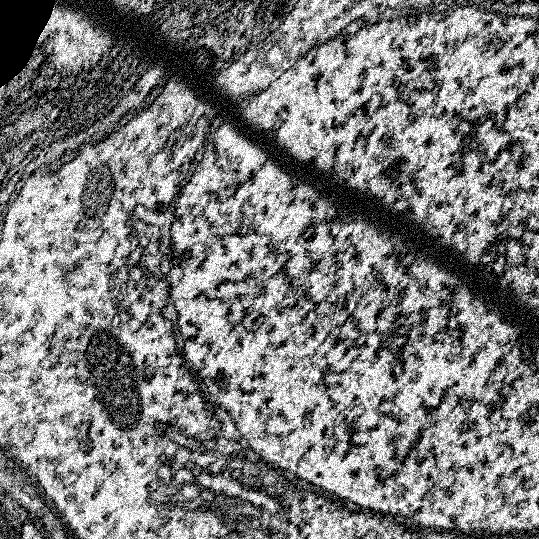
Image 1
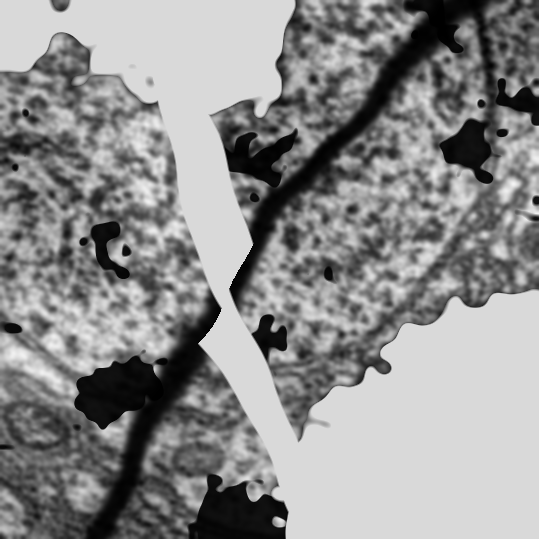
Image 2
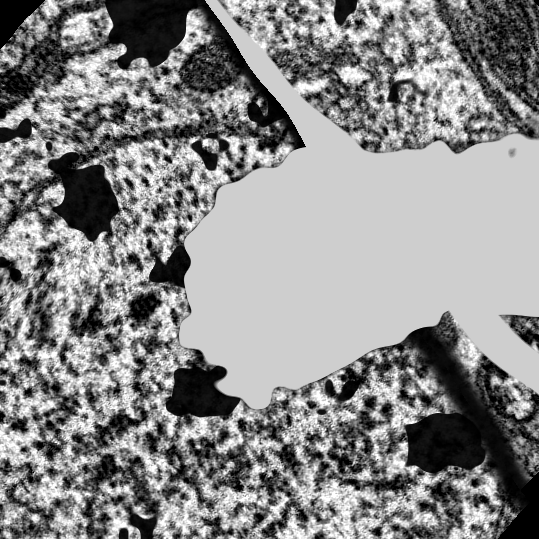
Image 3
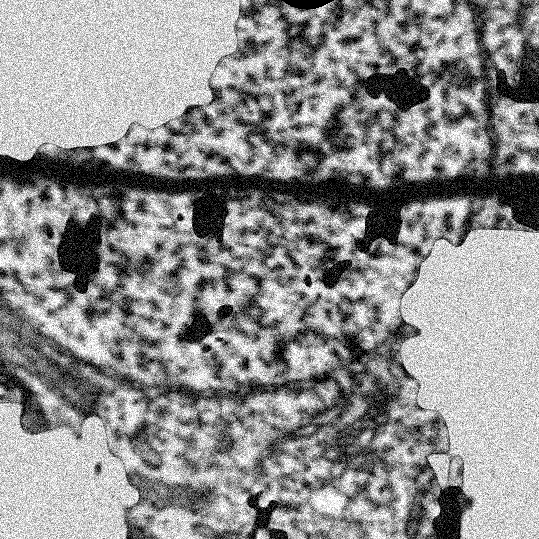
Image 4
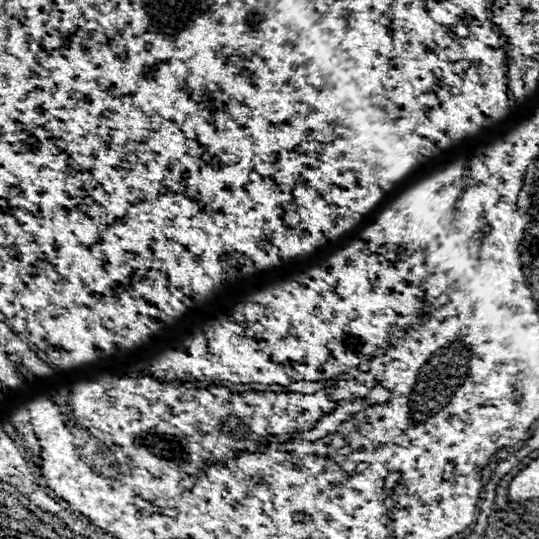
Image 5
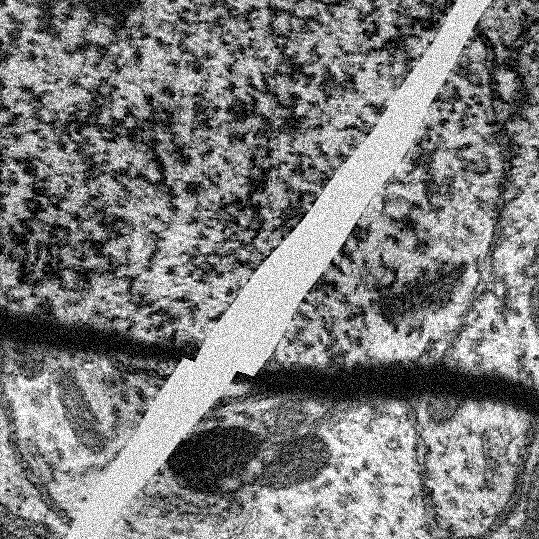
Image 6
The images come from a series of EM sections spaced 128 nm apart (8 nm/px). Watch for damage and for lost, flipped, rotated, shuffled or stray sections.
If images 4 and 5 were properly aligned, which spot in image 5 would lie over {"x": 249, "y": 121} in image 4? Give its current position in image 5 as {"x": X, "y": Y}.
{"x": 279, "y": 119}

